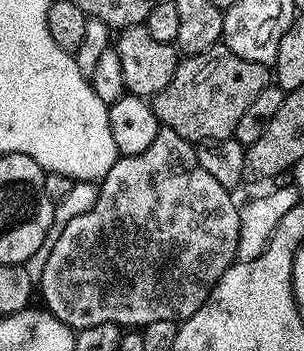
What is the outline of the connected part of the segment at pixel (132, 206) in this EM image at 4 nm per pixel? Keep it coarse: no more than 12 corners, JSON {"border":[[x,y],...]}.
{"border":[[160,128],[38,284],[75,332],[194,317],[240,207]]}

